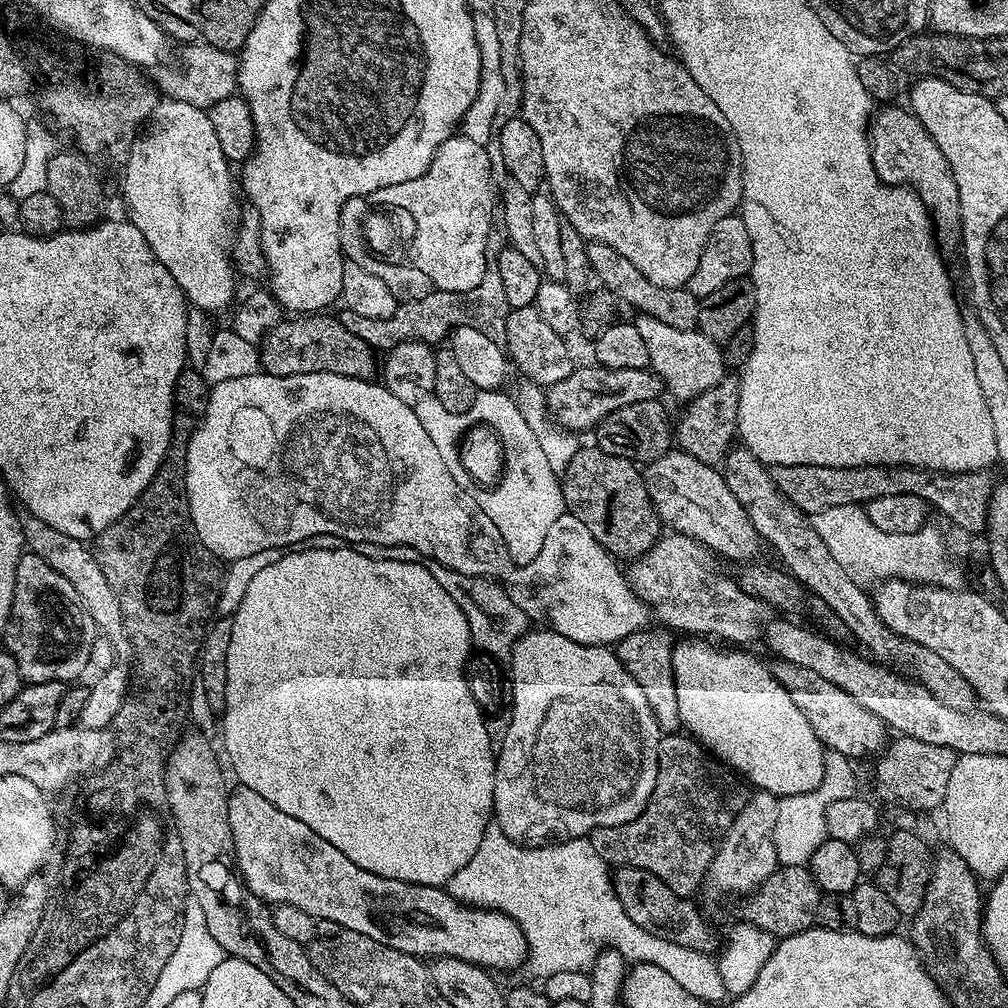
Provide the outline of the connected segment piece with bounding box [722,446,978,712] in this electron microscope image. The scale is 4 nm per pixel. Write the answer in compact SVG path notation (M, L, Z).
M733 447L722 461L726 486L730 486L730 494L738 498L750 522L754 522L754 530L758 530L761 541L767 547L769 544L780 555L779 563L788 575L795 578L811 595L813 592L830 611L834 612L853 632L855 638L869 648L867 651L877 661L901 670L903 675L915 680L917 684L926 686L926 690L930 690L930 694L934 694L938 702L946 702L946 706L954 706L954 710L969 711L975 705L972 703L977 703L978 700L970 682L966 682L966 678L962 678L962 674L958 674L958 670L954 670L954 666L950 666L946 658L938 658L934 650L926 650L926 646L918 646L918 642L910 642L906 638L895 636L883 624L876 609L872 607L871 595L853 581L844 568L835 561L833 554L827 549L826 542L812 529L809 517L779 492L766 465L749 448L736 447Z

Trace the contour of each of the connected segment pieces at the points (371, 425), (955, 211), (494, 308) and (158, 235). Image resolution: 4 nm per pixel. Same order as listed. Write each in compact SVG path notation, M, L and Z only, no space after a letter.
M263 370L249 377L230 378L229 381L218 382L211 385L208 394L208 405L204 415L200 417L192 437L188 439L188 469L186 470L186 489L188 494L188 509L192 515L192 523L196 525L196 536L210 550L212 555L224 562L249 557L250 554L261 553L266 550L270 554L277 550L287 549L289 546L300 546L305 542L312 542L315 536L337 536L337 541L347 542L352 546L368 546L364 544L397 544L398 547L413 548L424 556L433 556L444 568L452 572L461 572L464 576L488 576L489 581L502 582L504 592L518 606L518 610L525 612L529 621L541 620L541 625L547 626L551 631L570 638L570 642L589 644L590 646L615 646L625 637L635 632L647 629L650 609L643 604L632 592L628 585L628 579L622 571L621 565L615 556L610 555L590 534L588 527L578 518L570 515L562 515L550 531L546 533L546 542L542 542L542 550L532 566L518 566L509 560L508 551L490 518L482 514L482 510L476 507L474 498L466 494L454 478L450 478L450 470L446 470L446 462L442 462L442 454L438 454L438 446L430 442L430 434L418 422L418 414L415 407L402 398L394 398L390 390L386 390L383 383L372 380L359 380L342 374L326 374L315 372L314 374L294 374L293 376L272 376Z
M892 106L881 107L884 109L881 112L879 109L875 113L868 133L868 145L872 151L872 165L876 171L876 177L882 184L911 186L916 195L924 201L924 207L930 210L931 219L938 229L939 243L945 249L947 249L946 247L959 249L962 244L960 235L960 195L958 194L958 186L954 182L952 167L946 162L942 150L938 150L934 138L930 138L930 134L917 122L915 116L912 115L907 107L888 107Z
M502 218L493 219L486 234L486 274L482 281L468 291L448 291L440 287L432 289L425 298L412 302L401 301L390 318L365 318L348 309L341 309L337 313L337 320L341 326L358 338L362 338L373 350L387 352L402 341L421 340L431 345L438 344L456 328L467 326L483 333L486 337L497 342L503 341L505 336L506 318L511 312L506 294L503 293L502 276L498 269L498 257L504 248L509 247L509 235Z
M162 98L154 106L154 110L148 115L148 119L143 128L140 129L135 142L129 148L124 164L124 208L126 211L126 219L134 226L138 226L138 230L142 230L142 238L146 238L146 242L150 246L150 250L154 250L154 254L158 258L158 262L162 262L162 266L166 266L166 270L170 270L170 274L174 278L174 282L178 282L178 286L184 291L184 298L188 301L193 309L200 309L207 314L215 314L220 312L232 300L232 295L236 292L236 280L238 281L238 273L234 267L234 261L230 255L229 249L220 245L220 239L228 232L228 220L239 221L242 216L240 210L240 200L242 204L242 196L238 191L238 180L232 177L233 165L226 158L226 154L222 154L222 146L218 146L218 137L214 135L214 126L210 123L207 111L198 106L190 106L190 102L178 102L177 100L169 100Z

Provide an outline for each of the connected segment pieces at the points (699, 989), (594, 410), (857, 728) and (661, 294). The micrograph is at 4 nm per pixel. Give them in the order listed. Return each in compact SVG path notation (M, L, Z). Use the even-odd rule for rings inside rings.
M489 823L486 834L482 834L482 842L478 842L478 850L474 850L474 858L470 858L470 862L466 862L466 866L462 866L462 870L458 870L458 874L448 880L446 891L461 904L474 908L491 908L514 918L528 943L526 968L539 978L562 971L587 973L605 948L613 948L624 955L625 961L632 964L660 966L662 970L666 970L666 974L670 974L670 978L674 978L674 982L678 982L678 986L694 994L694 998L705 1005L716 1004L728 996L719 963L709 953L678 946L678 942L658 938L642 930L642 926L634 926L634 922L630 922L630 914L626 914L626 910L622 908L622 902L618 900L618 894L612 885L610 865L600 857L598 850L594 850L591 839L525 846L515 844L499 824Z
M573 367L562 382L547 385L548 410L551 419L559 427L577 434L584 434L587 428L595 429L608 415L622 406L634 406L634 402L660 400L665 391L664 381L648 368L618 370L617 368Z
M776 660L771 669L774 678L788 691L790 698L794 698L794 706L798 706L798 710L806 714L810 726L814 726L825 749L849 758L857 758L856 756L864 756L867 752L879 753L885 747L886 726L878 717L870 714L866 706L850 698L846 690L834 686L834 682L826 682L826 678L814 674L814 670L806 670L785 660Z
M593 241L587 245L587 256L593 275L598 275L597 280L603 287L610 289L617 299L636 309L641 315L646 315L663 322L666 326L677 327L678 330L696 328L698 310L700 309L699 297L687 290L687 287L672 288L660 287L650 282L648 278L632 262L627 261L613 247L604 243Z

